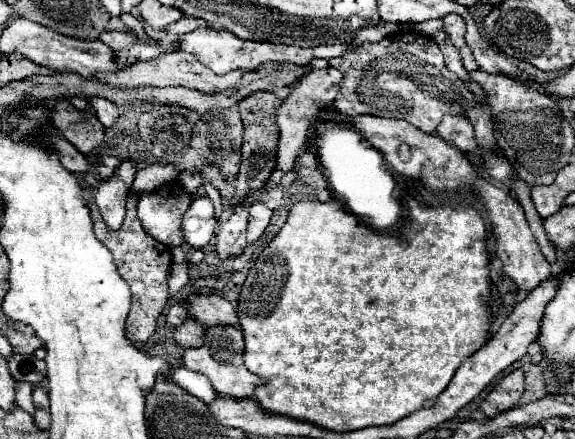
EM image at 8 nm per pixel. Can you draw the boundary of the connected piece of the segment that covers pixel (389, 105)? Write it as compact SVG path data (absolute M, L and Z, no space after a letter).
M420 33L390 35L376 43L362 43L348 49L342 57L330 59L332 67L344 71L344 85L334 101L342 115L376 115L404 119L424 133L434 133L444 115L464 115L474 103L472 93L444 67L436 43Z

